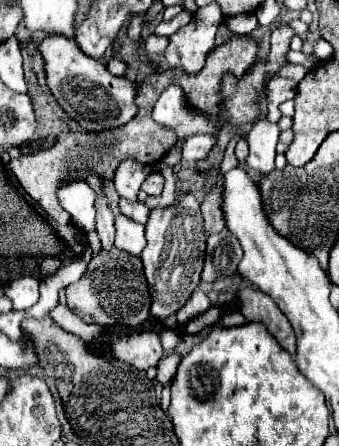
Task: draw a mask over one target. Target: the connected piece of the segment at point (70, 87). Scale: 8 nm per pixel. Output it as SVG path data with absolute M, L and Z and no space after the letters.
M51 34L39 44L39 52L45 58L47 82L57 98L59 106L89 132L101 132L127 124L137 114L137 84L127 76L113 76L101 60L95 60L81 52L75 40L61 34Z

